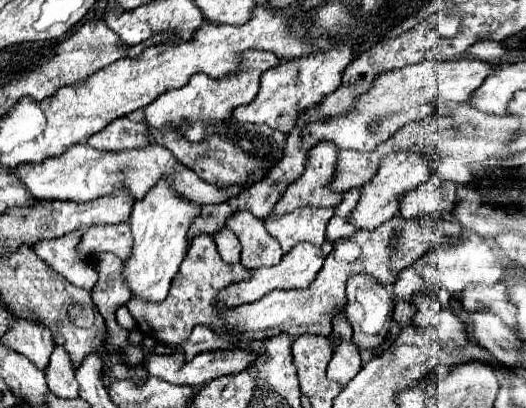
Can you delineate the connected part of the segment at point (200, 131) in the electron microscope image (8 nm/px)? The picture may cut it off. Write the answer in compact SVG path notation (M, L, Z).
M249 50L247 54L243 54L243 70L237 76L233 74L231 78L213 80L213 78L207 78L205 74L197 74L195 78L191 78L187 82L187 86L169 90L169 92L161 94L159 98L155 98L151 104L147 104L143 122L145 122L145 126L155 128L155 130L159 130L163 126L175 126L177 130L181 130L185 140L201 142L207 136L207 126L227 120L235 106L249 104L257 96L261 74L273 66L277 66L277 58L273 54Z

